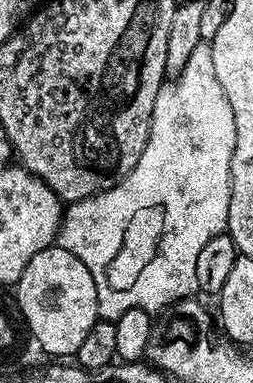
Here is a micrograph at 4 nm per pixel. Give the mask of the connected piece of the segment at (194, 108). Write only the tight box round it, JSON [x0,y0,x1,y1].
[56,43,235,321]

